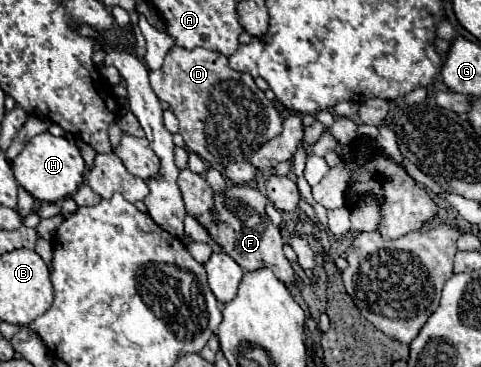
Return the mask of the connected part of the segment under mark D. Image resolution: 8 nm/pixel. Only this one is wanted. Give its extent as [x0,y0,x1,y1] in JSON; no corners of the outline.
[150,45,282,165]

